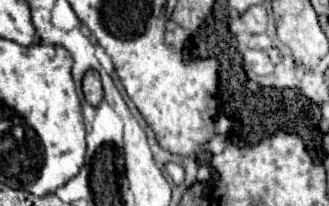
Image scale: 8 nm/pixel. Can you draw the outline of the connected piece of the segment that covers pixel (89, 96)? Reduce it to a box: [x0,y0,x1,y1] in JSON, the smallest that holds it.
[83,71,103,107]

